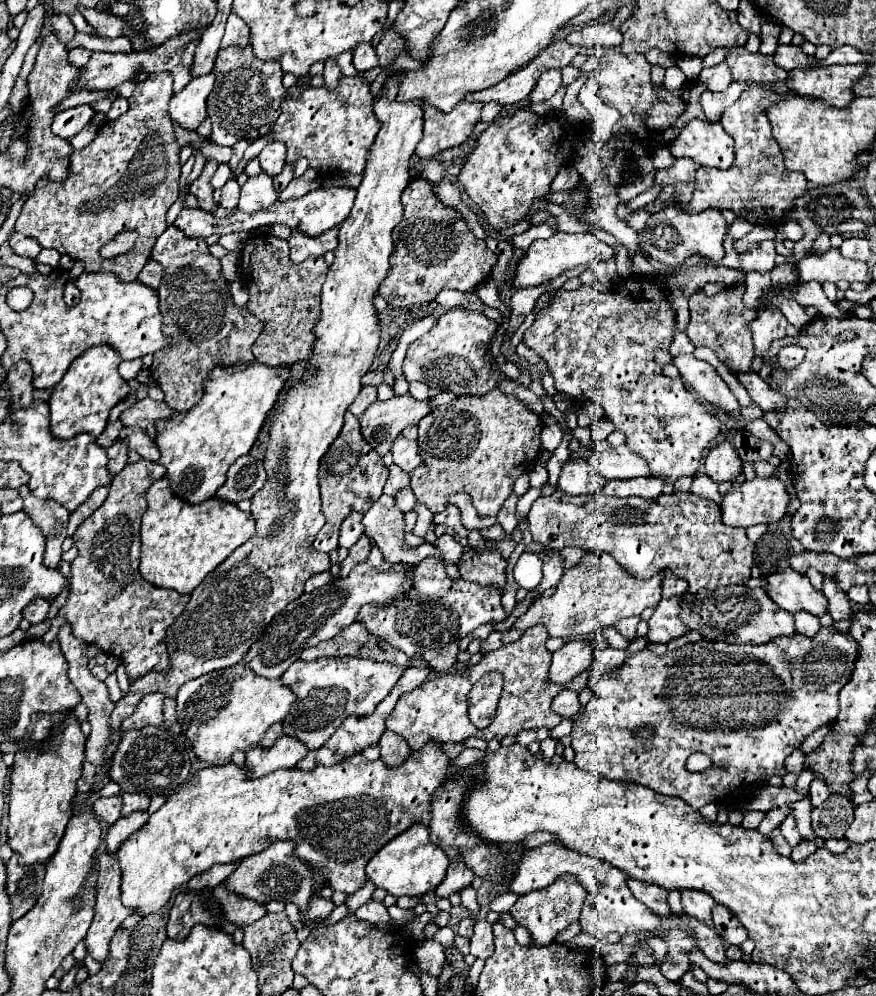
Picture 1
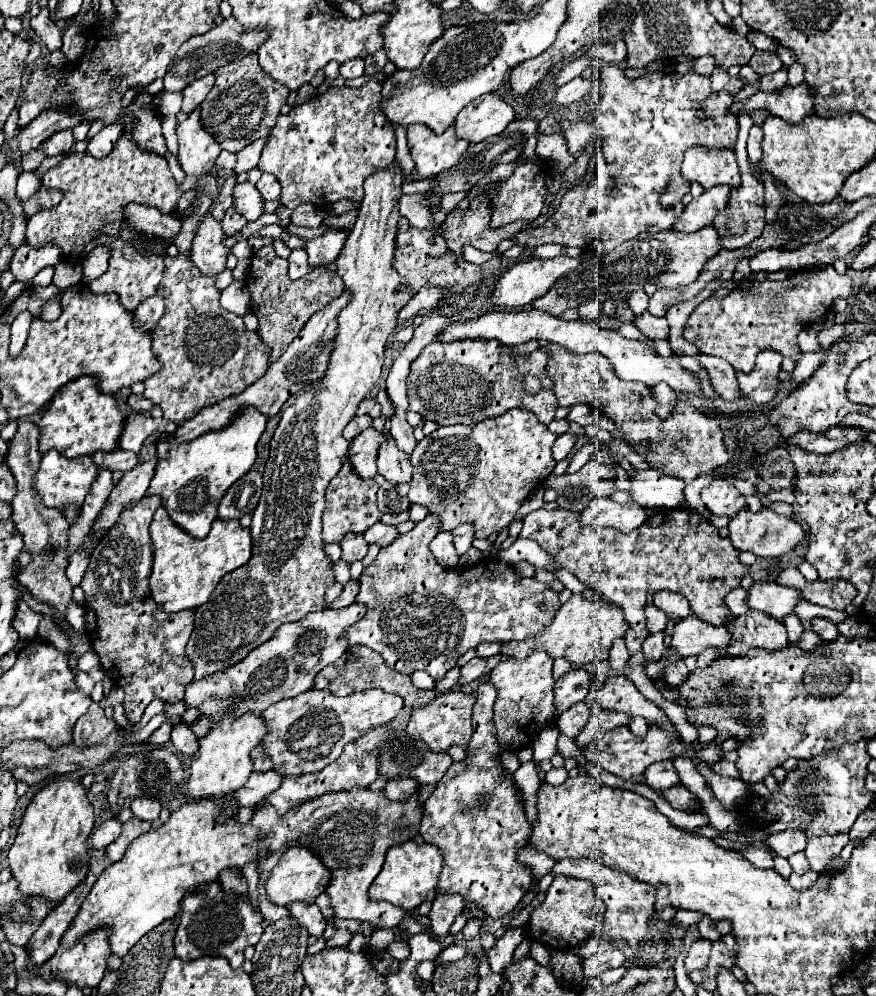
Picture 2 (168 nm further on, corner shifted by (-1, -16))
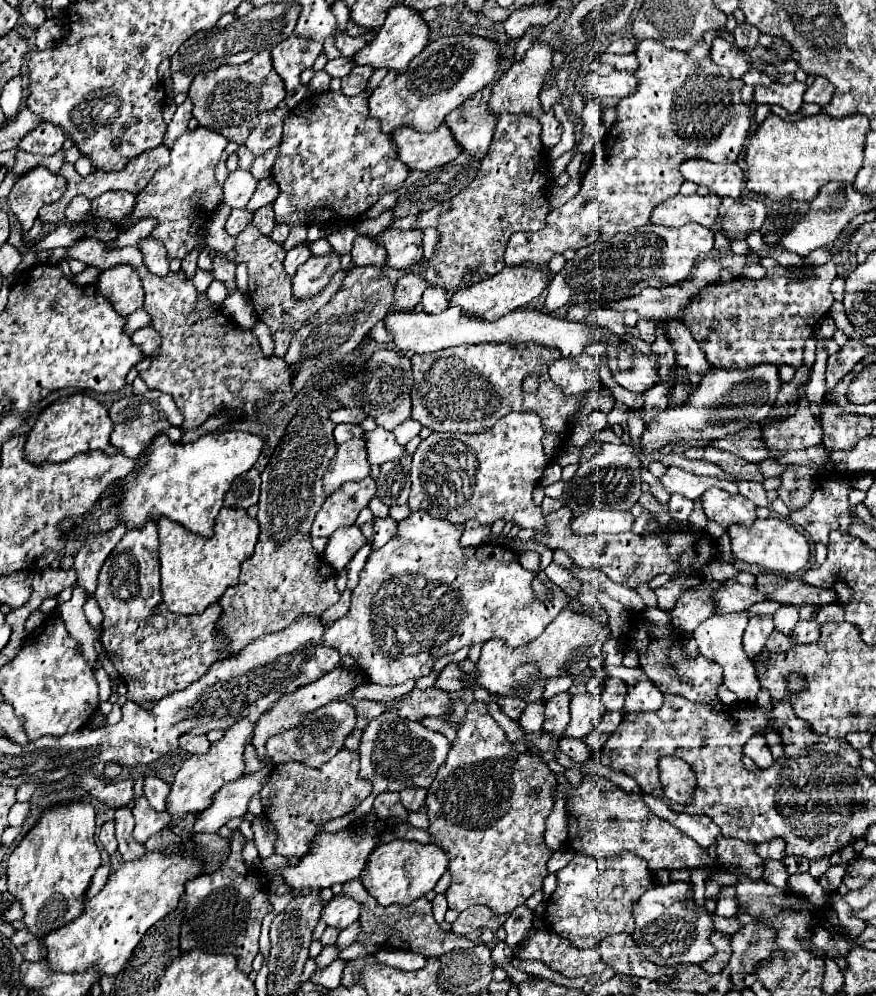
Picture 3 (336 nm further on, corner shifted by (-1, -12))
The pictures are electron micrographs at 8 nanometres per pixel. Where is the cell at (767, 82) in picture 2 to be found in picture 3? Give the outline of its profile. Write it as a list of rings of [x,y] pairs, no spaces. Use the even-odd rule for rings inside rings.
[[[755,68],[747,70],[747,72],[745,72],[745,76],[743,76],[741,80],[743,80],[745,84],[751,84],[751,86],[759,86],[759,84],[767,86],[767,84],[771,84],[771,78],[769,78],[765,72],[761,72],[761,70],[755,70]]]

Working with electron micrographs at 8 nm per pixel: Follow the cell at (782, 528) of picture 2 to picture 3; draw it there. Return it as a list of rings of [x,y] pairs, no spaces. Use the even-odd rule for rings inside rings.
[[[767,518],[767,520],[755,520],[751,528],[747,526],[731,526],[729,528],[731,546],[735,560],[763,566],[771,572],[781,574],[795,574],[809,562],[809,542],[803,534],[799,534],[789,522],[781,518]]]

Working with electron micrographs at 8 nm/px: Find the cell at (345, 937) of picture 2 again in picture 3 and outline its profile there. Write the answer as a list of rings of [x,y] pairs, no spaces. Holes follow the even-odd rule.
[[[325,946],[323,952],[315,958],[317,970],[323,970],[323,968],[329,966],[333,960],[337,960],[337,954],[339,954],[339,948],[337,948],[337,946]]]

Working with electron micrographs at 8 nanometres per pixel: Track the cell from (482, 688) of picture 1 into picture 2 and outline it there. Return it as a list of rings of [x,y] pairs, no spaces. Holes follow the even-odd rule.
[[[481,682],[477,688],[477,702],[473,706],[473,738],[467,746],[467,758],[459,764],[453,764],[449,772],[437,782],[435,792],[425,802],[425,812],[421,820],[421,836],[425,842],[435,844],[443,852],[443,872],[439,876],[439,892],[457,892],[469,902],[483,906],[487,916],[503,918],[513,912],[521,902],[523,894],[529,890],[531,872],[527,866],[515,860],[519,848],[527,844],[527,832],[531,832],[529,822],[523,814],[523,808],[515,804],[515,792],[511,774],[499,762],[499,746],[493,726],[493,704],[497,700],[497,688],[491,682]]]

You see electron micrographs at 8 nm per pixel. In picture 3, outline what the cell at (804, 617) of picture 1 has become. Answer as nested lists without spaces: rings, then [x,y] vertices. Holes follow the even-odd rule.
[[[781,606],[773,614],[773,620],[775,620],[775,630],[779,630],[783,634],[791,634],[795,624],[799,622],[799,610],[791,608],[791,606]]]

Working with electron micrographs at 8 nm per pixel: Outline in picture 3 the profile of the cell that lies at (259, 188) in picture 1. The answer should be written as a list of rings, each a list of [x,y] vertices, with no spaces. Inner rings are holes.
[[[239,168],[231,172],[223,184],[225,204],[229,204],[231,208],[245,208],[255,188],[257,188],[257,180],[249,170]]]

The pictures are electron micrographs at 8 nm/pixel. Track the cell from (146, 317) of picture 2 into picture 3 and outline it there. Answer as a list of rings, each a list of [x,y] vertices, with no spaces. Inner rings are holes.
[[[153,326],[149,328],[141,328],[139,332],[133,334],[133,344],[141,348],[141,352],[147,356],[147,358],[153,358],[159,354],[159,348],[161,348],[161,336],[153,330]]]

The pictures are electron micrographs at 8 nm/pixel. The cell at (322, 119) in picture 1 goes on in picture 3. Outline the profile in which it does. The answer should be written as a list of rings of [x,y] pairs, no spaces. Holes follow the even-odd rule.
[[[341,92],[311,94],[303,104],[295,106],[285,120],[281,152],[277,156],[273,174],[279,184],[279,196],[275,200],[275,224],[287,226],[323,226],[333,220],[345,220],[351,216],[363,216],[383,194],[395,192],[403,186],[409,168],[397,160],[397,148],[389,134],[381,132],[381,124],[369,118],[367,94],[361,92],[353,98]]]

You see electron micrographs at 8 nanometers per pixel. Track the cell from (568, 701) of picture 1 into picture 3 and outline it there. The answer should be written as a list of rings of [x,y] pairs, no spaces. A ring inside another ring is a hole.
[[[589,692],[585,694],[573,694],[571,698],[571,722],[565,730],[565,736],[571,738],[585,738],[601,720],[605,714],[605,704],[601,696],[593,696]]]

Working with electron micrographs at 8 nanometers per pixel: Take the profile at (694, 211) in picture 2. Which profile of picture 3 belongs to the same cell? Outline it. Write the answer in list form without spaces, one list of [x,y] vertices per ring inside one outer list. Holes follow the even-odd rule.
[[[673,196],[665,200],[651,212],[651,222],[657,226],[673,226],[681,228],[689,222],[697,222],[705,228],[711,228],[719,216],[719,196]]]

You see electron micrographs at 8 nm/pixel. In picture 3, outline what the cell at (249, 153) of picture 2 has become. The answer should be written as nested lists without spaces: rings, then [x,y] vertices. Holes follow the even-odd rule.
[[[273,108],[273,110],[265,110],[259,114],[259,124],[253,128],[253,132],[247,138],[247,148],[259,156],[263,152],[267,152],[269,148],[273,148],[275,144],[279,144],[281,134],[283,134],[283,120],[289,114],[289,108]]]

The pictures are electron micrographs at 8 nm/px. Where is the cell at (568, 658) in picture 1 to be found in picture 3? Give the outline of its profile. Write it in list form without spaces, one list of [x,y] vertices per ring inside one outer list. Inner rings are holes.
[[[561,692],[555,698],[545,702],[545,722],[543,722],[543,732],[553,734],[553,736],[563,736],[565,728],[569,724],[569,702],[571,694]]]

